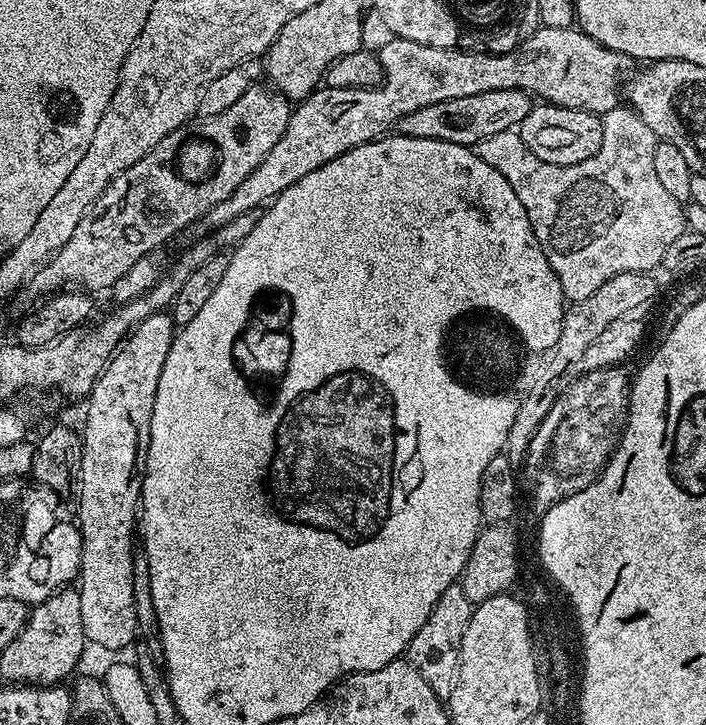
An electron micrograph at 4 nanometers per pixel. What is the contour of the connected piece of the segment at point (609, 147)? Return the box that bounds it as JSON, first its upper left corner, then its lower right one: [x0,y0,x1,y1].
[478,106,686,304]

